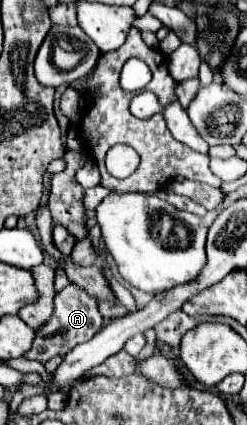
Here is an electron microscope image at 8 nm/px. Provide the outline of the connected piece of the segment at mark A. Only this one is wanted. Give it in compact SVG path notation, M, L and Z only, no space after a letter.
M76 284L66 286L62 292L56 294L54 298L54 312L52 316L36 330L34 334L34 342L32 348L24 354L24 358L28 360L38 360L38 362L46 362L54 356L64 356L66 352L70 352L70 348L74 348L76 344L82 344L86 340L90 340L98 330L102 328L102 316L98 312L98 304L92 296L88 296L82 288L78 288Z

